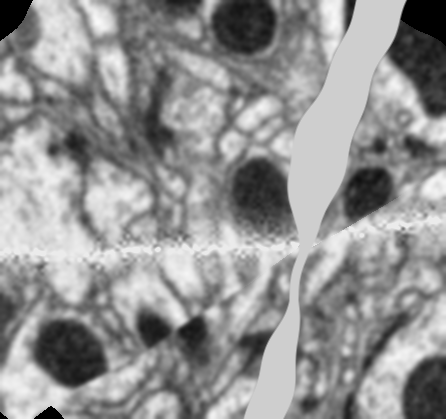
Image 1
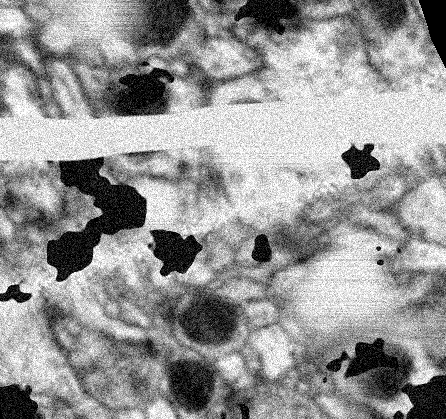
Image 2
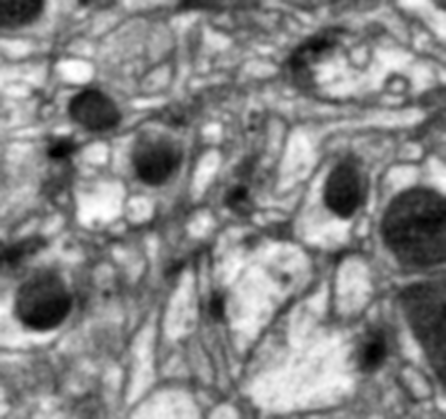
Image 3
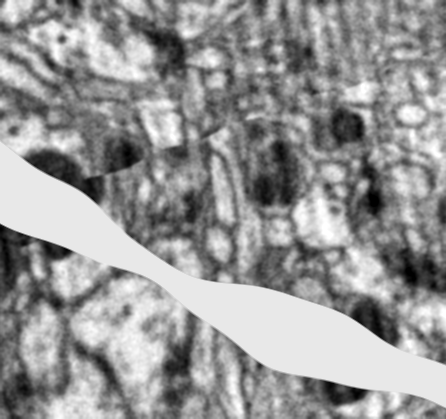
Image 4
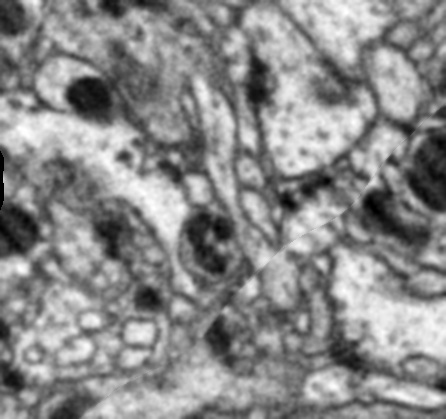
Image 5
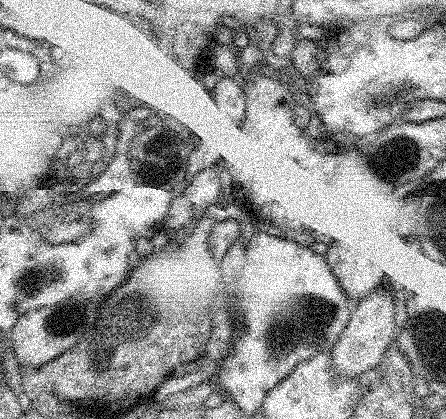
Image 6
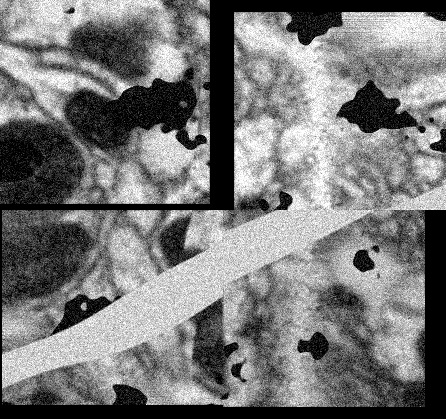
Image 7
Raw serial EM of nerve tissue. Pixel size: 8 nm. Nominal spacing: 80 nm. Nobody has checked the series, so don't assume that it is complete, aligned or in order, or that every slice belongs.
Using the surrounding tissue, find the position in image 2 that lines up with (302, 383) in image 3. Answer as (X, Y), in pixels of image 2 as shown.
(345, 70)

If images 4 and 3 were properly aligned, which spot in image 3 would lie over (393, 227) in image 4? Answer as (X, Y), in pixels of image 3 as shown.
(29, 208)

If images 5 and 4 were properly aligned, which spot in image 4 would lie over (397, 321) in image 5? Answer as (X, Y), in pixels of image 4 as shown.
(119, 64)

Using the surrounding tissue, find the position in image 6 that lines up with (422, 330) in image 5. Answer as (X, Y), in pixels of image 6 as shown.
(405, 64)

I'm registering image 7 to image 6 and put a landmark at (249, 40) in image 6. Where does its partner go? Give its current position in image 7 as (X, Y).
(283, 89)

